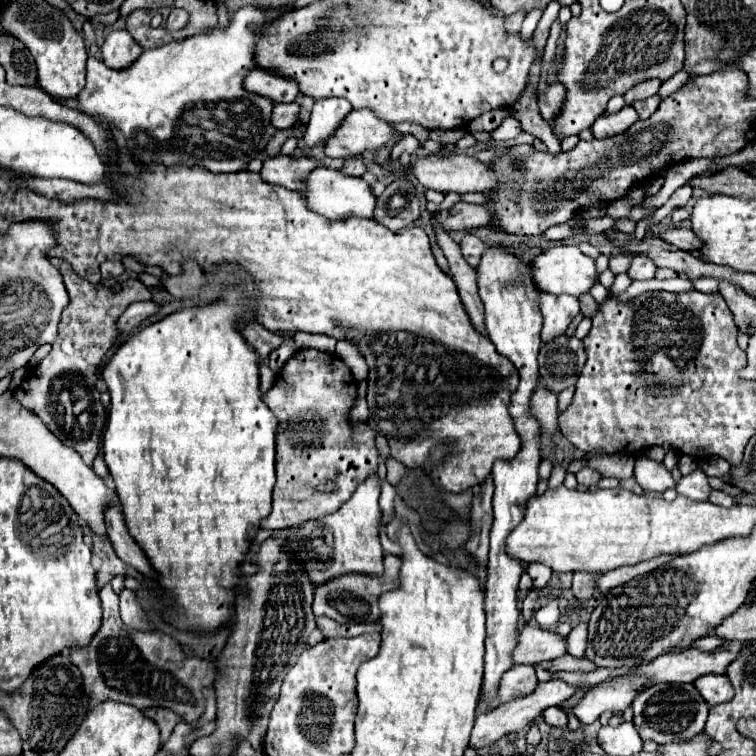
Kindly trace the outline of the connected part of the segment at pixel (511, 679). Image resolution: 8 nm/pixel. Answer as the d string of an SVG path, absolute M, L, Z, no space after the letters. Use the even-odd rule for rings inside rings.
M515 666L515 668L511 668L507 674L503 674L503 680L499 684L499 696L495 698L491 708L497 708L499 704L515 700L515 698L529 696L531 692L535 692L537 684L539 684L539 680L535 676L533 666Z

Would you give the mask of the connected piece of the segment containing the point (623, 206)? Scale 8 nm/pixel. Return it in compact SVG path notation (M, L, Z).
M623 198L607 204L607 214L613 218L623 218L629 214L629 210L631 210L631 204L627 204Z

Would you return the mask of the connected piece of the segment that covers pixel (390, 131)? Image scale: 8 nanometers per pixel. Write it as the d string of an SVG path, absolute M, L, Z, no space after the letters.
M351 110L339 130L325 142L329 158L353 158L365 150L377 152L387 146L399 132L387 120L369 110Z

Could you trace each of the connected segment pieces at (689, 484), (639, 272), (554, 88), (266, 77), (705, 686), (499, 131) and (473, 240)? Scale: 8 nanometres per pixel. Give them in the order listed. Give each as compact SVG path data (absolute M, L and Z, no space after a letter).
M693 470L689 476L683 476L679 482L677 482L677 486L675 486L675 490L681 494L681 496L687 496L687 498L691 498L691 500L709 500L709 494L713 492L713 488L709 486L709 482L707 482L707 476L703 474L703 470Z
M635 256L631 262L631 268L627 270L627 274L633 280L651 280L657 272L657 266L651 264L651 260L647 260L647 256Z
M561 82L549 84L549 88L545 92L545 100L541 100L541 104L539 104L541 116L543 116L545 122L549 122L549 124L555 122L555 118L561 112L561 106L565 104L565 96L567 96L567 90Z
M255 68L249 72L245 78L245 88L249 92L271 98L273 102L293 102L299 94L299 84L295 84L295 80L277 72L269 72L267 68Z
M699 676L699 680L695 680L693 684L709 706L721 704L733 698L733 688L725 676Z
M507 116L507 118L501 122L501 126L491 132L491 136L493 136L495 142L511 142L511 140L515 140L515 138L519 136L521 130L523 130L523 128L521 128L519 120L515 120L513 116Z
M465 234L463 240L459 242L459 246L461 246L461 254L463 254L463 258L469 262L469 266L475 268L475 266L479 264L479 258L481 258L483 250L485 250L485 244L483 244L477 236L473 236L473 234Z

